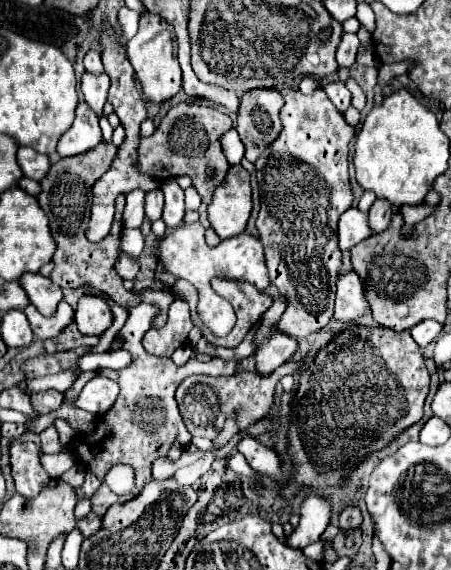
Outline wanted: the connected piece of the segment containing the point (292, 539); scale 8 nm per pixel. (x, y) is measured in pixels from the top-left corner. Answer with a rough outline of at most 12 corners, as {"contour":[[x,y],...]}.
{"contour":[[308,495],[287,545],[303,549],[329,525],[326,497]]}

